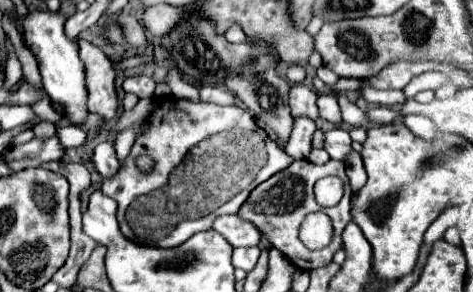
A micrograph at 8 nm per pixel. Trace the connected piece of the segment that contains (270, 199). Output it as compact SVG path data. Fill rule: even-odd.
M293 161L287 169L283 169L281 173L275 173L271 179L263 181L261 185L257 185L251 193L251 197L247 197L247 201L243 203L243 209L239 209L239 217L253 223L255 229L267 239L267 243L275 249L279 249L293 265L297 265L297 269L301 271L311 271L315 267L323 267L327 263L331 263L333 259L333 253L337 249L341 249L341 231L343 227L351 221L351 185L349 185L349 179L345 175L345 165L343 161L329 161L325 165L313 165L311 161ZM327 175L335 175L339 177L343 183L345 183L345 195L343 199L339 201L339 205L335 207L329 207L329 209L323 209L325 213L329 213L331 221L333 221L333 239L331 243L321 249L321 251L309 251L299 239L297 239L297 229L303 221L303 217L311 211L319 211L321 205L315 201L315 195L313 195L313 185L315 181L319 181L321 177L327 177Z

